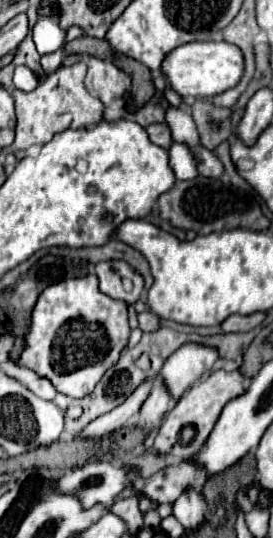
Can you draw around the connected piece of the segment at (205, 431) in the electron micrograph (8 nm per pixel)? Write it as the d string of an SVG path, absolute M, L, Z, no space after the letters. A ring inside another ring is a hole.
M217 369L205 373L191 385L187 393L179 399L179 403L175 405L175 409L171 409L155 437L153 447L161 453L161 455L175 455L181 459L189 459L195 457L203 447L205 441L211 433L211 429L215 427L221 409L235 397L245 393L245 375L241 371L225 371ZM185 427L193 427L193 437L185 439L183 437L183 429Z

